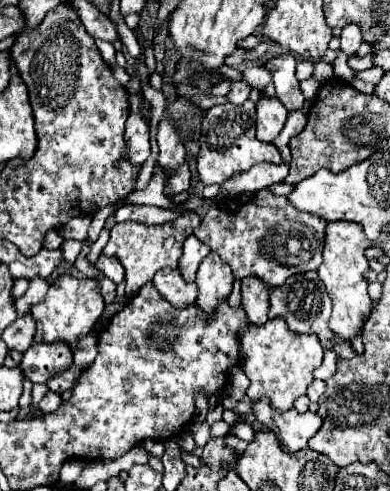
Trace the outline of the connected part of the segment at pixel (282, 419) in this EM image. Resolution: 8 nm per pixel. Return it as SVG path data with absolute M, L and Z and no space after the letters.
M266 397L252 403L252 413L268 431L278 437L280 445L288 453L302 451L306 441L320 429L320 417L316 413L298 413L296 409L282 413L272 409Z

